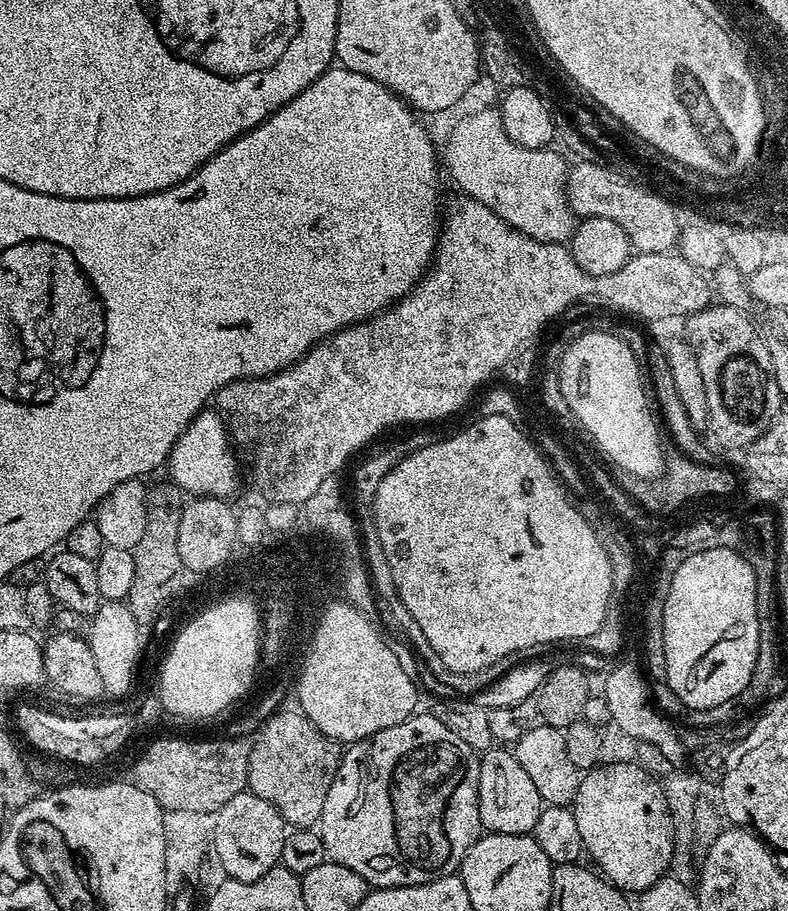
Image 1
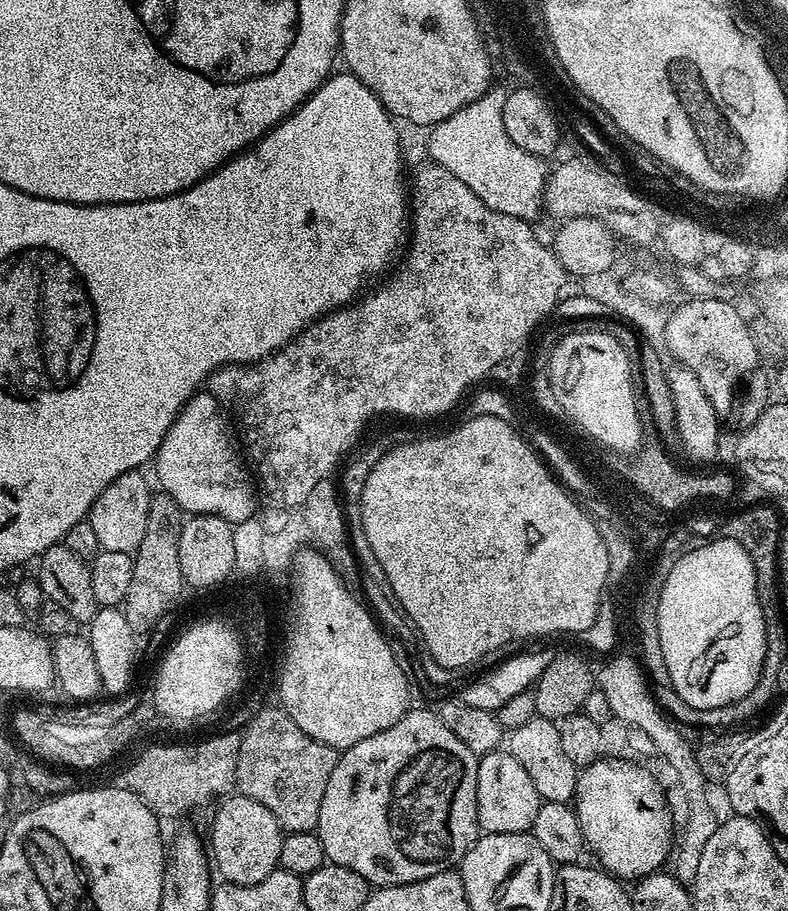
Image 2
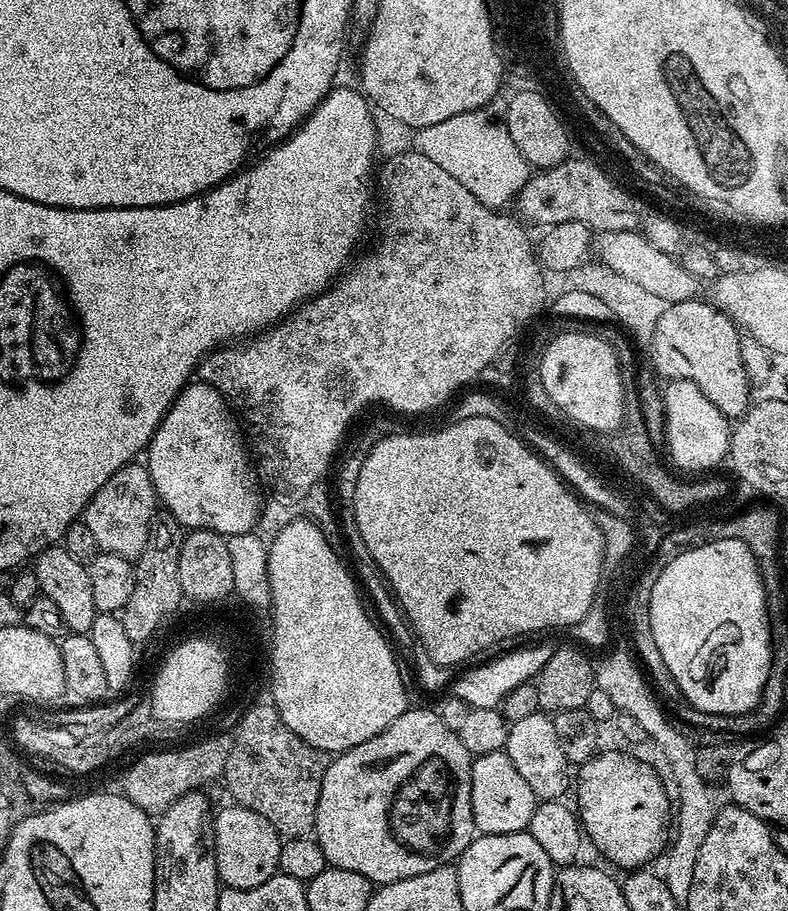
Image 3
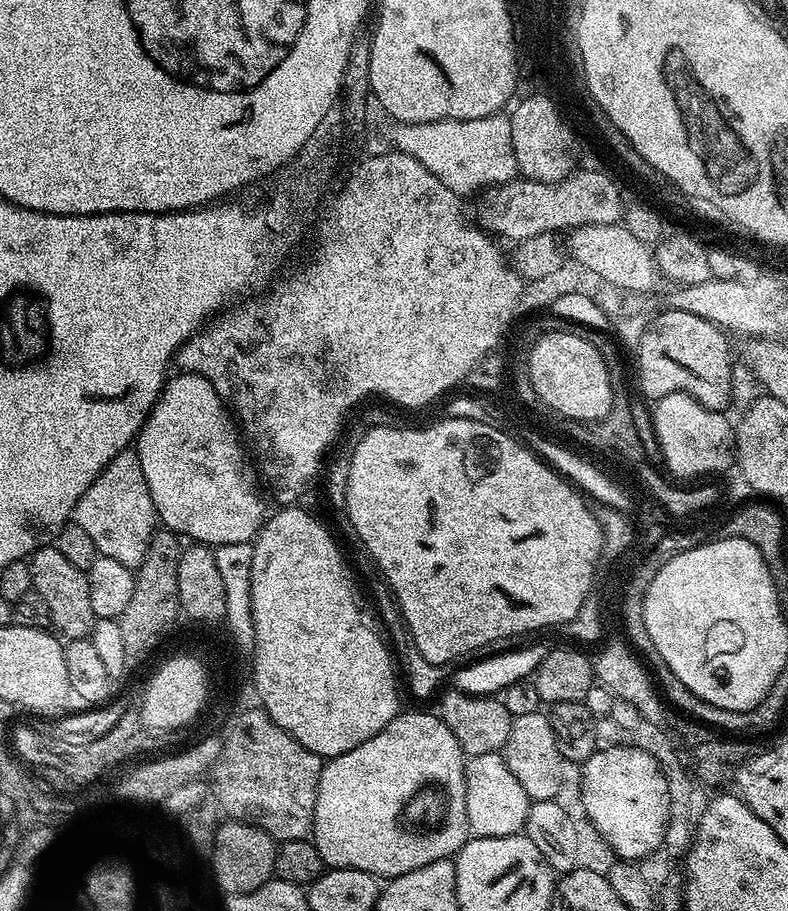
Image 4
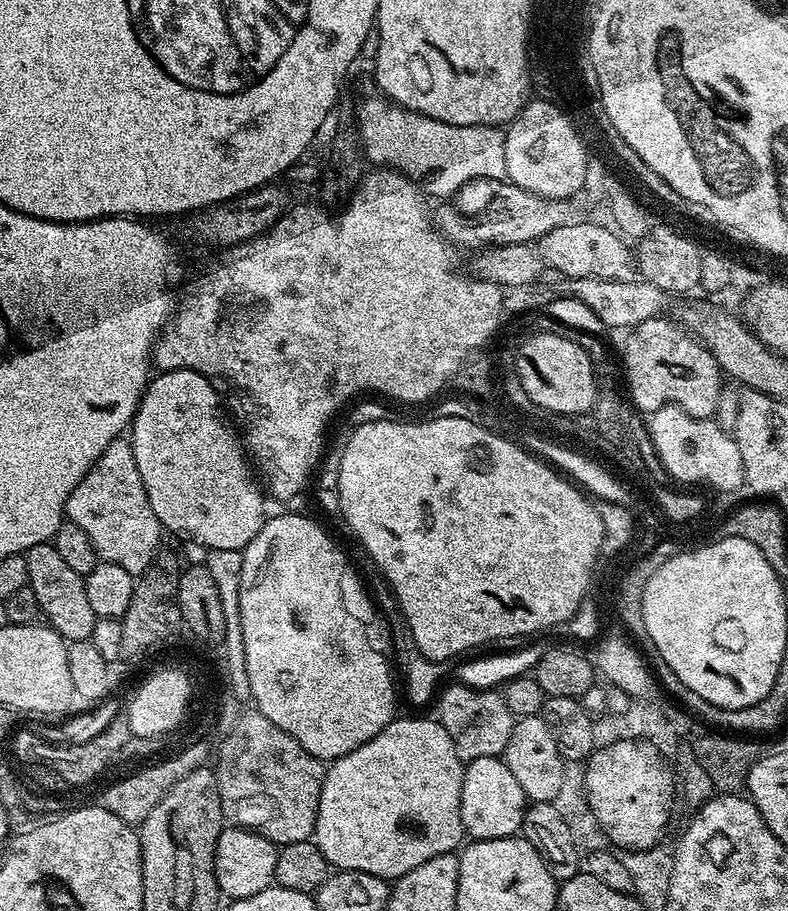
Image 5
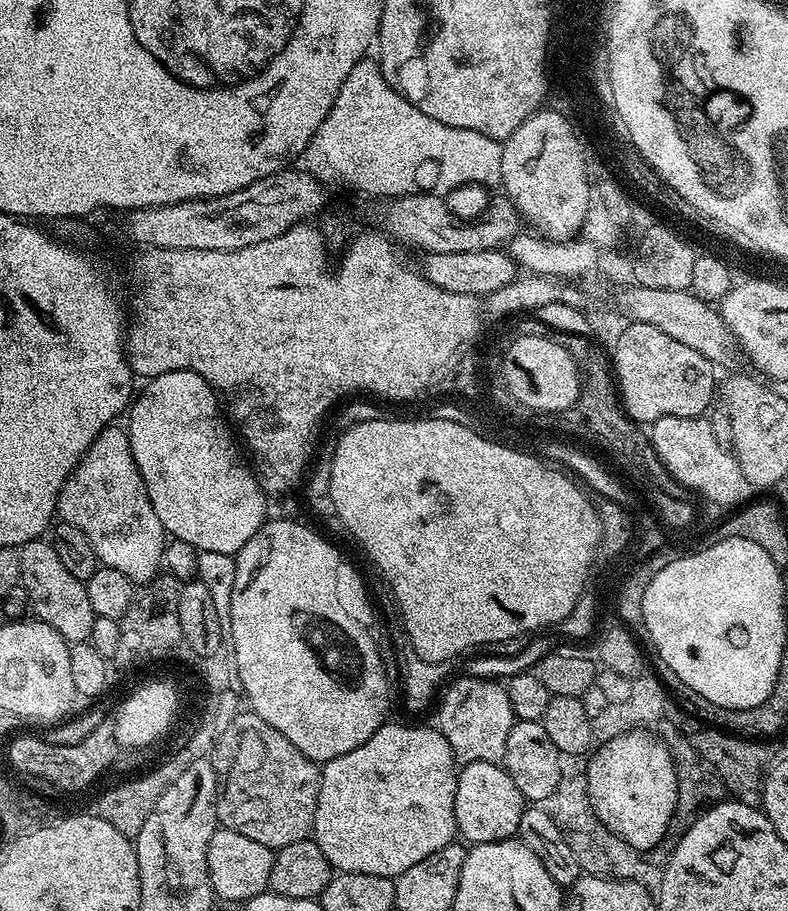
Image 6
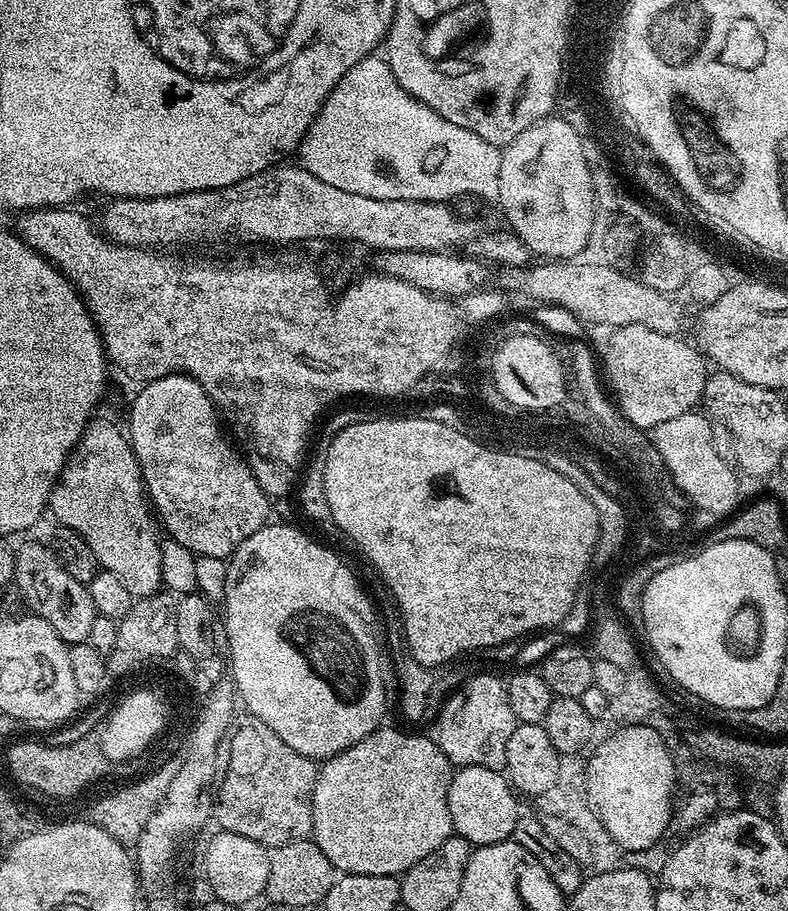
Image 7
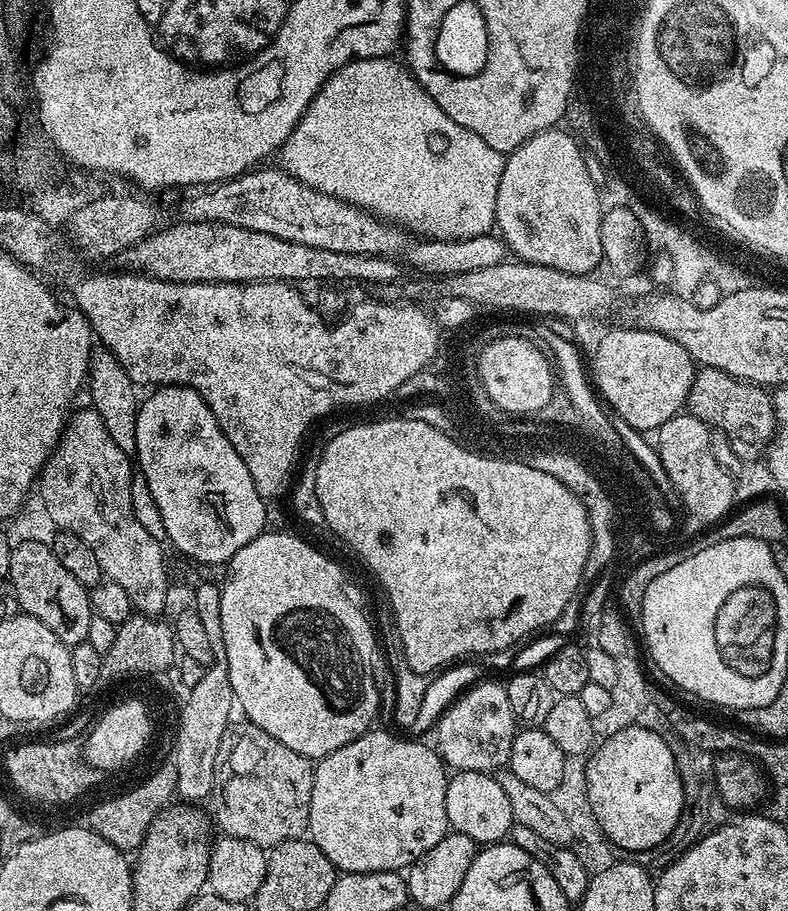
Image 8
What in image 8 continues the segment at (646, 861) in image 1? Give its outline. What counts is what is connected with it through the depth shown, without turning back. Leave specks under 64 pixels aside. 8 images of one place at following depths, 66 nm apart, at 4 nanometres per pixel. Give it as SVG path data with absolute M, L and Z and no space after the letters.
M630 727L618 730L617 733L610 733L608 737L603 739L603 747L597 753L587 757L586 765L585 786L588 791L589 804L592 807L592 814L597 819L598 826L604 832L609 844L620 850L621 848L625 848L625 853L628 854L641 852L642 850L650 850L654 846L658 846L658 842L662 842L675 830L676 823L680 821L680 815L684 809L686 799L684 796L684 785L680 782L680 771L676 769L676 759L663 736L658 735L654 730L641 727Z

